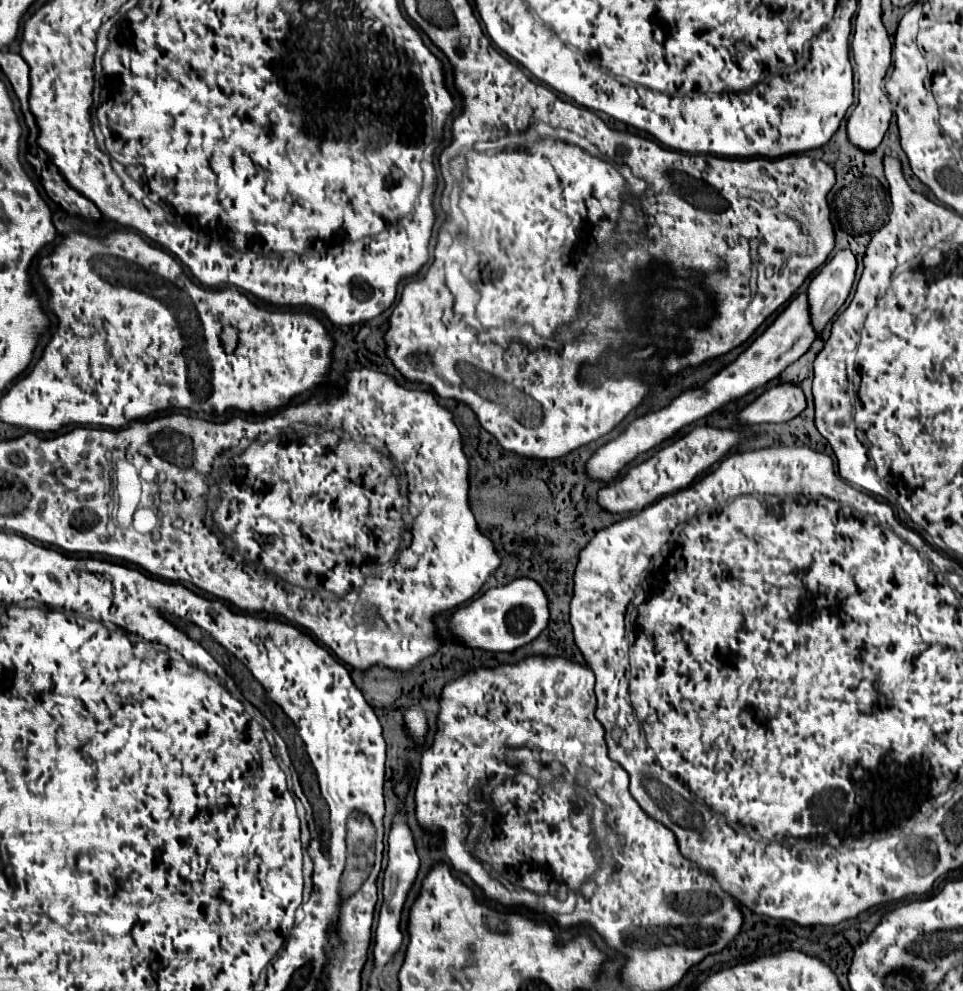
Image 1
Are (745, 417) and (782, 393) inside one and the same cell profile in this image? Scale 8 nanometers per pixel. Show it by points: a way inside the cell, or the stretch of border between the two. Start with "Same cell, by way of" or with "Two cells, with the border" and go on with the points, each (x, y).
Same cell, by way of (768, 415)

